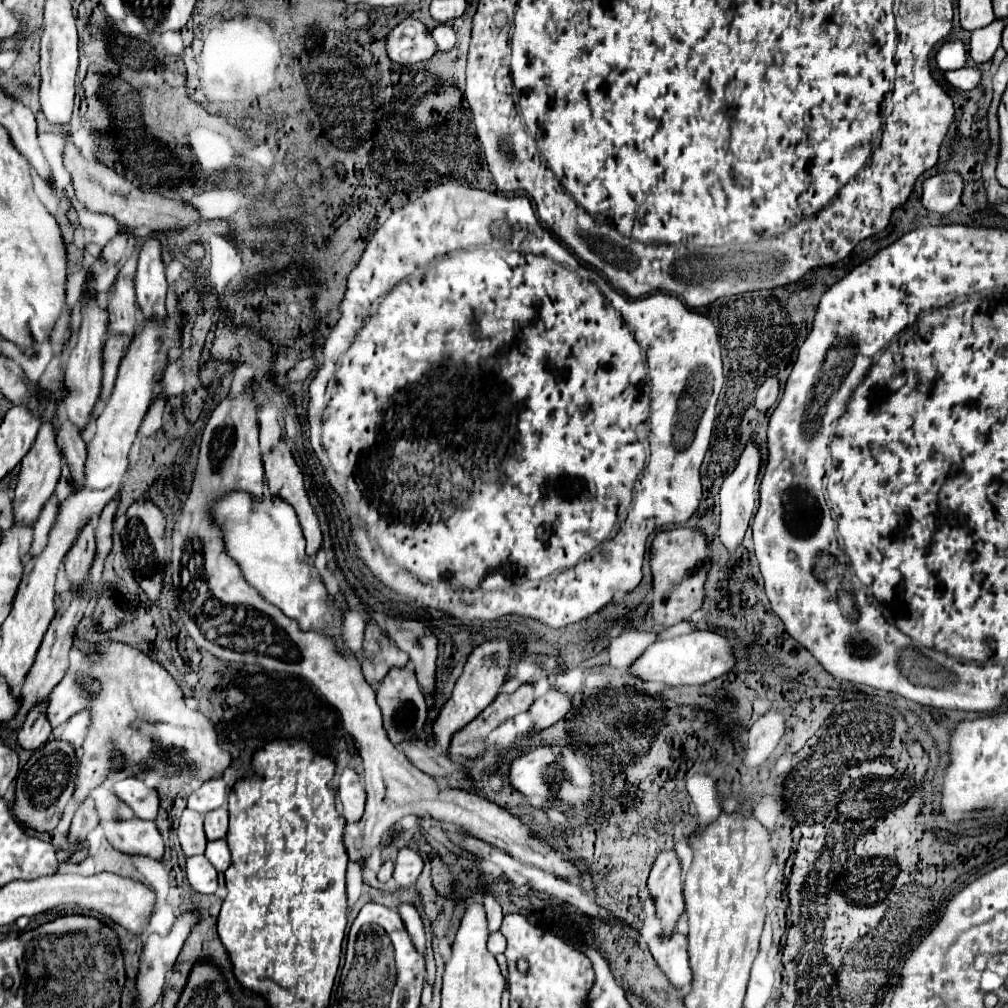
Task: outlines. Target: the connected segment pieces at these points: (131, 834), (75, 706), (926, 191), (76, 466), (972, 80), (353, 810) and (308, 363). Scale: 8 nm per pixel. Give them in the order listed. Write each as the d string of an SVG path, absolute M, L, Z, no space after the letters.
M130 818L130 820L102 820L106 840L120 852L144 854L154 860L162 860L164 844L154 822Z
M64 676L48 696L46 716L52 728L64 724L70 716L86 708L86 700L90 700L86 692L86 684L76 684L74 676Z
M942 172L930 176L922 184L922 206L930 212L948 214L960 202L962 178L958 172Z
M62 416L62 428L58 430L58 436L62 436L62 452L74 478L74 484L80 484L84 478L84 464L88 458L88 450L80 436L80 430L74 424L70 424L66 416Z
M964 66L964 68L958 68L958 70L946 70L944 78L946 78L948 84L952 84L958 90L972 90L980 84L982 74L980 74L978 68Z
M346 768L340 776L340 786L338 786L338 796L342 800L342 816L346 824L358 822L364 812L364 802L366 802L366 792L360 784L358 774L352 768Z
M306 358L306 360L300 360L294 368L290 368L290 370L286 372L286 376L288 376L288 380L292 380L292 382L302 382L302 380L306 380L306 376L308 376L312 370L314 370L314 358Z

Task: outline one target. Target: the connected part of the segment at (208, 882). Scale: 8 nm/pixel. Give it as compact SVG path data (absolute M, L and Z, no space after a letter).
M192 856L186 860L186 874L190 886L200 894L214 894L218 888L216 868L204 856Z

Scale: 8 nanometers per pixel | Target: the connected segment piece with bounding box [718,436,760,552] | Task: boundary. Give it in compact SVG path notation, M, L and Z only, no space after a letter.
M754 436L750 438L750 444L746 446L738 466L734 468L732 474L726 476L722 488L720 488L720 542L726 546L726 550L734 552L742 540L744 540L744 532L748 528L748 522L754 514L754 506L756 506L756 476L758 476L758 468L760 468L760 454L758 454L758 448L756 448L756 440Z

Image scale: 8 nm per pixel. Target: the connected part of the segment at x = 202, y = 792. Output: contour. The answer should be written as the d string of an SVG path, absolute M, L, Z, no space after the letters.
M208 780L204 782L196 792L190 794L188 798L188 808L190 810L196 810L200 814L206 814L206 812L212 812L216 808L220 808L224 802L226 802L226 784L224 780Z

